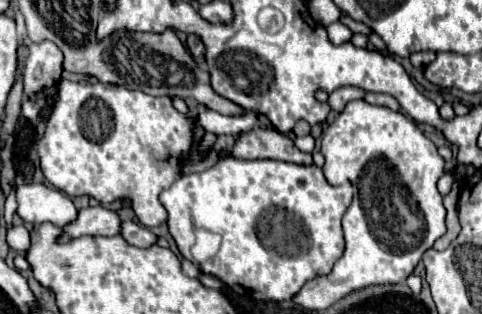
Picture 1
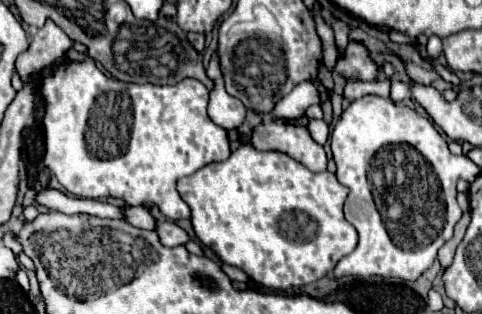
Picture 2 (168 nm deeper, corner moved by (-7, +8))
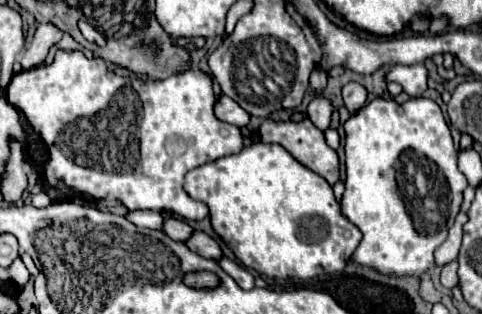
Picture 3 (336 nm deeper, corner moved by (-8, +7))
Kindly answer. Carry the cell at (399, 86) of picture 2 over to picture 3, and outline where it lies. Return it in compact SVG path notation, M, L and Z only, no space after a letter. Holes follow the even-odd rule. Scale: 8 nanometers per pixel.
M396 65L390 69L386 79L398 81L410 97L420 97L428 87L424 65Z

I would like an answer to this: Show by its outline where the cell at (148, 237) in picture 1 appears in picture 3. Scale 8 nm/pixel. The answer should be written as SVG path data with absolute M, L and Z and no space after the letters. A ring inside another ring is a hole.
M192 231L192 235L184 241L184 245L190 251L194 251L194 253L206 257L206 259L218 259L222 255L218 243L212 237L208 237L206 233L202 233L202 231Z

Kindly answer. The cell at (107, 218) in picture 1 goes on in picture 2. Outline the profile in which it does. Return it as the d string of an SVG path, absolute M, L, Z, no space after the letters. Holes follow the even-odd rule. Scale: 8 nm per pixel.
M131 206L131 208L123 208L127 222L131 222L137 228L145 228L145 230L155 230L157 220L153 218L153 214L149 212L149 208L145 206Z

